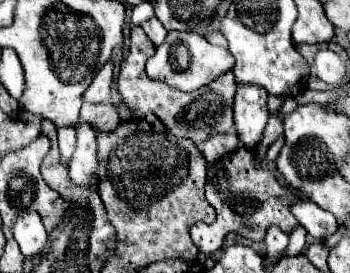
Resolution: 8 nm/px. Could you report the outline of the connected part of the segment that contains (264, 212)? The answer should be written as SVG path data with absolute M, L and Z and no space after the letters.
M240 147L232 155L224 157L216 165L208 167L206 179L206 201L216 209L216 221L212 225L196 225L192 229L192 241L202 253L214 253L222 247L224 235L236 231L238 235L260 241L270 225L278 225L284 233L292 233L298 227L296 217L290 213L290 205L300 201L290 189L282 187L274 175L256 163L256 153Z

